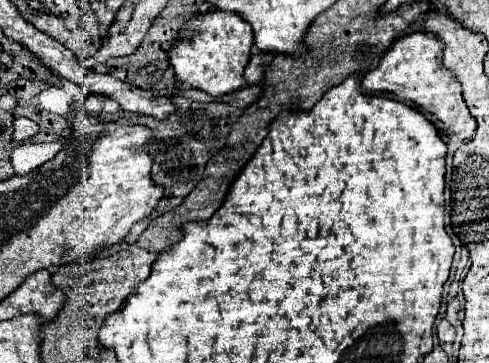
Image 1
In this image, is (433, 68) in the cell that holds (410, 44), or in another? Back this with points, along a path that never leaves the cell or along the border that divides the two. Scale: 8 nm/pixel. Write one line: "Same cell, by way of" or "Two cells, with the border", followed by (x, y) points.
Same cell, by way of (430, 66)

